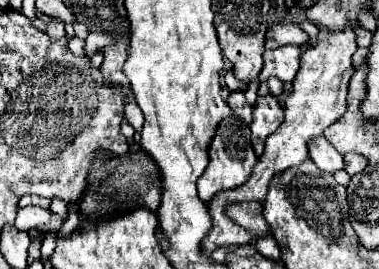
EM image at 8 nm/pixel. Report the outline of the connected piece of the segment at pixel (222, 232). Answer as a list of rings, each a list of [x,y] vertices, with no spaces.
[[[320,29],[318,45],[302,55],[300,71],[292,83],[292,93],[286,97],[284,103],[284,121],[282,125],[266,139],[264,153],[258,157],[258,163],[254,165],[254,171],[246,185],[232,189],[230,193],[220,193],[214,201],[208,205],[208,213],[214,221],[214,229],[210,229],[206,241],[202,241],[202,253],[212,253],[216,247],[224,245],[244,245],[250,243],[250,235],[246,229],[238,229],[230,217],[226,217],[226,205],[230,201],[266,201],[266,191],[270,187],[270,181],[274,175],[286,171],[288,167],[300,165],[310,157],[308,143],[314,137],[320,137],[326,127],[330,127],[338,117],[346,111],[346,95],[348,95],[348,81],[354,73],[352,69],[352,55],[356,51],[356,39],[352,29],[344,29],[338,33],[328,33],[326,29]]]

